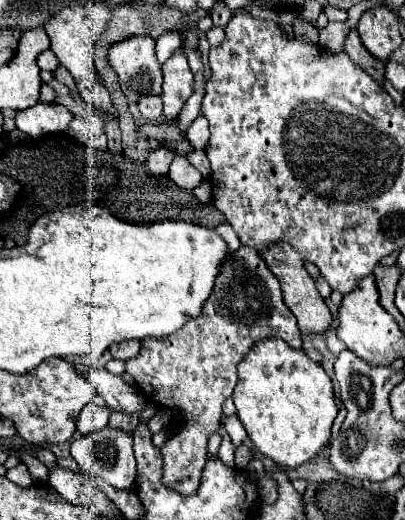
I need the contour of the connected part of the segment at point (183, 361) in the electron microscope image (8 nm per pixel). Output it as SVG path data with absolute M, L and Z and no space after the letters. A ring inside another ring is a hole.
M241 246L239 250L235 250L235 252L231 254L229 260L225 260L225 262L219 266L219 274L217 274L217 278L215 278L215 286L213 286L213 290L211 290L211 296L203 302L201 316L191 318L179 332L175 332L175 334L171 334L171 336L165 336L165 338L145 338L143 342L141 342L143 346L141 346L139 356L135 356L135 358L131 358L131 360L125 362L125 372L133 376L137 388L145 394L147 402L153 402L157 410L169 410L169 412L173 414L173 420L171 420L171 436L169 436L169 440L165 442L165 446L161 448L161 456L163 456L163 478L161 478L161 482L163 482L165 488L171 488L171 490L175 490L175 492L179 492L179 494L183 494L183 496L191 496L193 492L199 490L199 486L201 486L201 472L203 472L205 462L207 462L207 442L209 442L209 436L217 434L219 428L221 428L223 402L233 394L233 388L235 388L235 384L237 384L237 364L239 364L239 362L247 356L247 352L249 352L259 340L263 340L263 338L281 338L281 340L287 342L293 350L301 350L301 346L303 346L303 338L301 338L301 332L299 332L299 328L297 328L297 320L295 320L293 312L285 306L285 302L283 302L283 298L281 298L281 284L279 284L279 280L271 274L271 270L267 268L267 264L265 264L265 260L259 256L259 252L253 252L253 248Z

